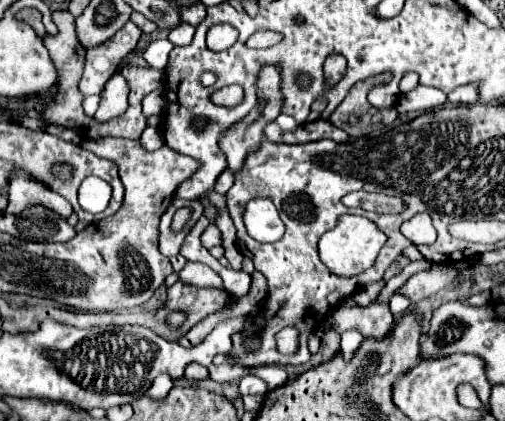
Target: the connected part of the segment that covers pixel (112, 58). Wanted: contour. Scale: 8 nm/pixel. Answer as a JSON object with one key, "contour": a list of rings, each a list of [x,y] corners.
{"contour":[[[128,21],[126,29],[118,31],[110,41],[86,50],[84,75],[78,83],[82,95],[98,95],[104,83],[114,75],[118,63],[136,47],[142,31]]]}

